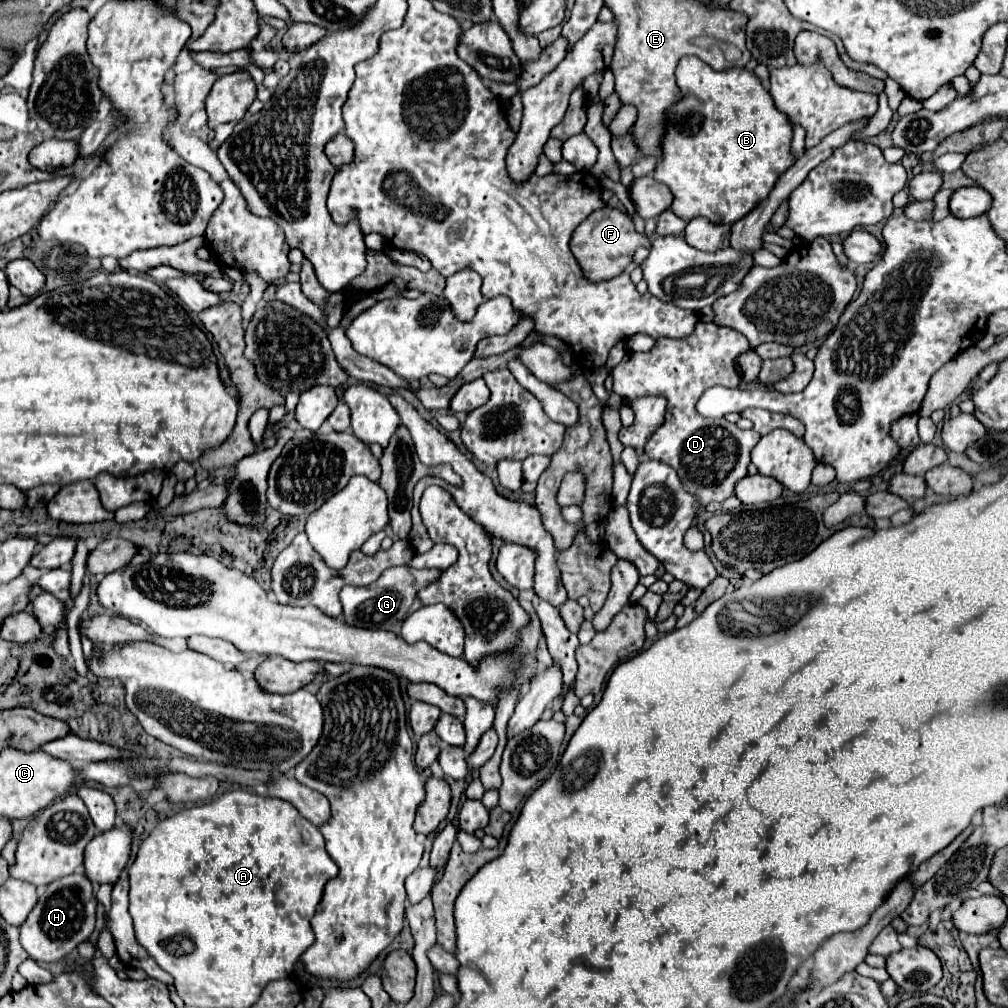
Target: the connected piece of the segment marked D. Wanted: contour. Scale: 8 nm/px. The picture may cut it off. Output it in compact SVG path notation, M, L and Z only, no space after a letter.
M698 321L694 333L686 339L658 339L656 347L650 353L628 353L612 371L614 377L614 391L622 395L626 401L634 401L638 397L666 397L666 421L664 425L652 435L652 439L646 443L646 455L652 459L666 461L678 471L678 477L682 479L686 491L700 497L702 505L708 505L710 501L722 503L734 493L736 481L740 481L746 475L746 467L750 463L750 451L760 441L760 433L756 431L742 431L736 425L730 425L726 419L708 419L702 417L696 411L696 399L714 385L724 385L730 389L736 389L742 381L742 377L736 371L736 357L748 351L748 339L740 335L736 329L730 327L718 327L714 323L702 323Z

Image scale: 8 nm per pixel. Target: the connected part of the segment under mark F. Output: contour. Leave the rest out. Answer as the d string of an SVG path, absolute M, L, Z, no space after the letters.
M604 207L588 215L588 219L584 219L584 223L580 223L580 227L574 231L570 241L572 255L582 267L584 277L592 283L608 281L624 273L624 269L632 263L632 257L640 245L648 245L648 239L634 229L634 223L628 219L624 211L612 207Z

